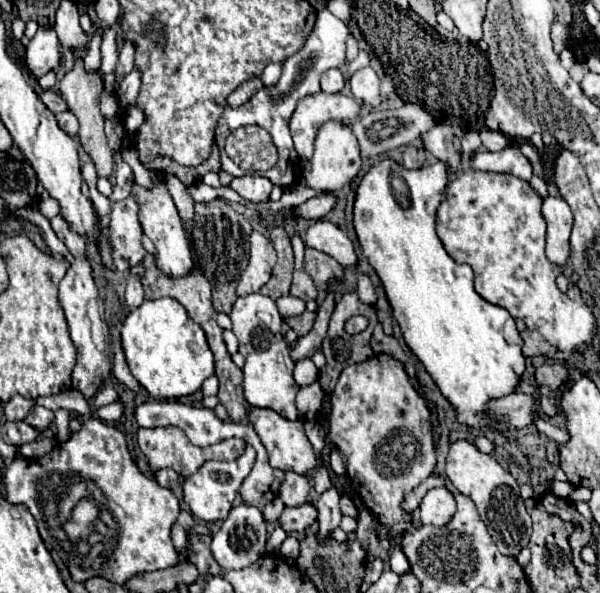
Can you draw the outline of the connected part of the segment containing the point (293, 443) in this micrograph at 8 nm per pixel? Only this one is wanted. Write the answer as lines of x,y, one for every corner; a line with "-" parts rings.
256,407
250,411
248,419
250,419
252,427
256,429
256,433
260,435
260,439
262,439
272,467
282,469
282,471
302,473
302,475
308,475
310,471
316,469
318,459
316,459
312,443
304,435
304,423
300,419
298,421
288,421
288,419
280,417
278,413
274,413
272,409
256,409

